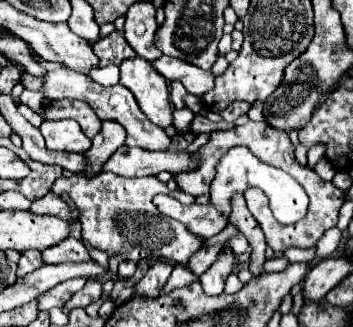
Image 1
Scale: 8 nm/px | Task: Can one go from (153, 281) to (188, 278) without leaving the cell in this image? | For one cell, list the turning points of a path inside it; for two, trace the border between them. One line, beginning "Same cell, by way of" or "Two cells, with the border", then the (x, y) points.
Two cells, with the border (162, 294), (162, 290), (164, 290), (164, 288), (166, 287), (167, 281), (171, 276), (173, 265)

